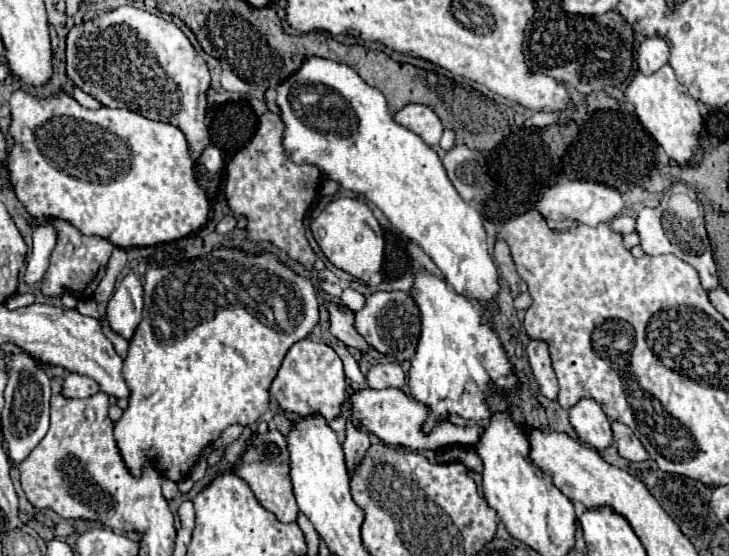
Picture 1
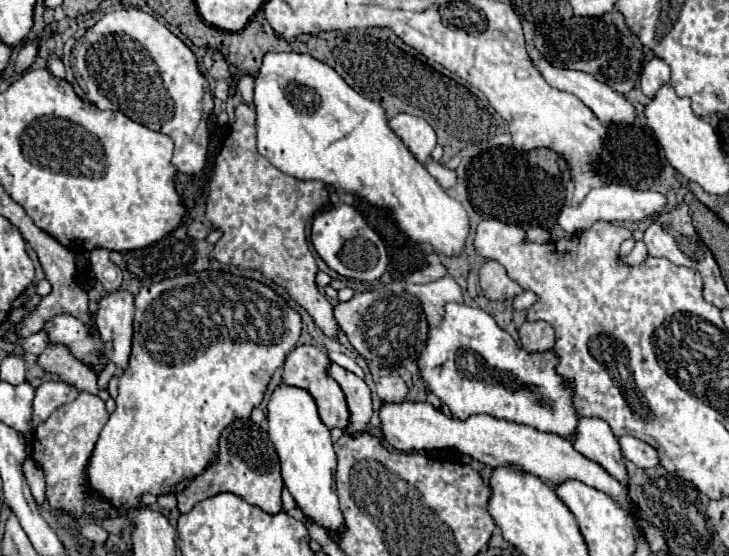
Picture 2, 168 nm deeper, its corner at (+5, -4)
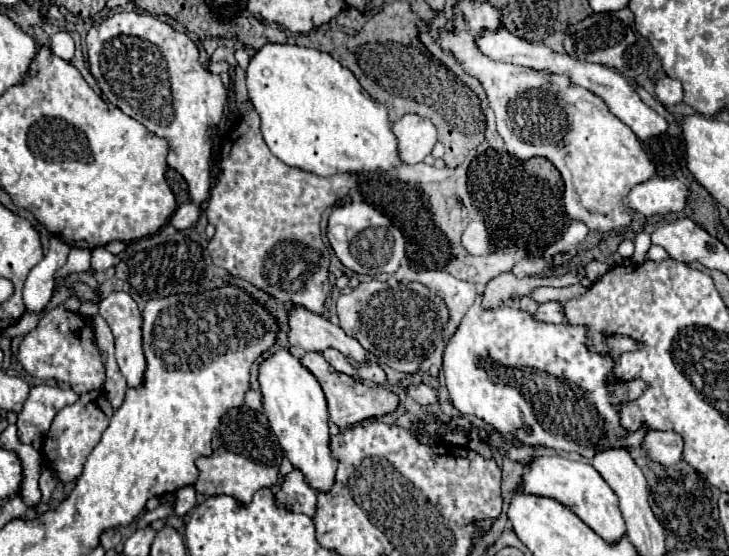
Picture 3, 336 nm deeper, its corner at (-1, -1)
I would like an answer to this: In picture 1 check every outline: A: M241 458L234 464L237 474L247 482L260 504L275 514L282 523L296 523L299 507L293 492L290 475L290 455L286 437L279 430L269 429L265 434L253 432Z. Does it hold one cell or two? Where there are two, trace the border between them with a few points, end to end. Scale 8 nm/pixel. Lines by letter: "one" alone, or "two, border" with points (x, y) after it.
A: one

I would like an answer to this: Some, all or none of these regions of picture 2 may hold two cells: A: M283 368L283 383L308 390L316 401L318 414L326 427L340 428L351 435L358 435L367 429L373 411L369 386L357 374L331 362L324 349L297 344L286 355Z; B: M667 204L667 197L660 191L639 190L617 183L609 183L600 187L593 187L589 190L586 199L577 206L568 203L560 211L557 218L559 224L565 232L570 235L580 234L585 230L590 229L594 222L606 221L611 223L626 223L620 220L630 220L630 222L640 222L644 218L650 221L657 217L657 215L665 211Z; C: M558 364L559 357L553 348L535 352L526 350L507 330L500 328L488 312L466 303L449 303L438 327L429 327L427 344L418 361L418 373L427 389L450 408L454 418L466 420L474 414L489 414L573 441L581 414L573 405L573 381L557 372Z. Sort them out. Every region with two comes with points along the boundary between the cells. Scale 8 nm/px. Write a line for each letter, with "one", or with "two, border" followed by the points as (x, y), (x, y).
A: two, border (331, 362), (328, 373), (340, 386), (347, 404), (349, 417), (346, 430)
B: one
C: one

